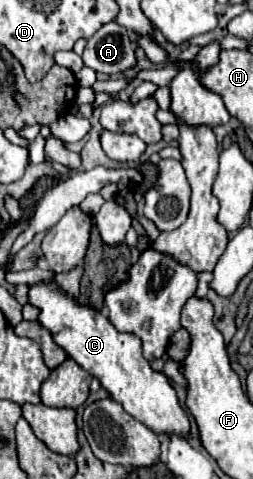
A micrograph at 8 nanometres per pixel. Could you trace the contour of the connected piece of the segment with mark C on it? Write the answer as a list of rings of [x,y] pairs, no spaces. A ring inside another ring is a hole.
[[[56,281],[32,285],[28,297],[30,303],[40,309],[40,325],[52,333],[54,341],[64,351],[68,351],[68,355],[80,367],[84,367],[92,377],[100,381],[100,385],[110,393],[114,401],[124,407],[124,411],[128,411],[136,421],[144,423],[158,435],[190,435],[190,421],[186,411],[178,405],[174,387],[164,373],[154,371],[144,359],[142,343],[136,335],[120,333],[104,313],[86,305],[78,305],[72,297],[60,291]]]

